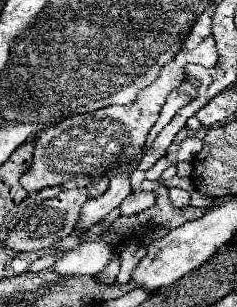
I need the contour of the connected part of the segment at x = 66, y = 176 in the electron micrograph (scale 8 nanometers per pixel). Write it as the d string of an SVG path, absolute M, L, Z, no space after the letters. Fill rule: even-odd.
M208 35L196 47L182 49L174 57L174 61L168 63L160 71L160 77L148 89L144 89L132 105L124 105L124 107L112 105L112 107L98 109L94 113L76 115L76 117L64 119L62 123L38 133L38 137L34 141L32 163L20 175L22 187L28 193L36 193L36 191L42 191L44 187L72 185L76 181L90 179L90 177L100 177L100 175L106 175L108 171L116 169L128 157L136 155L136 151L140 151L140 147L144 145L148 131L158 121L158 115L160 115L160 111L166 103L166 97L183 80L186 61L200 63L204 67L214 67L216 59L218 59L216 43L214 43L214 37Z

